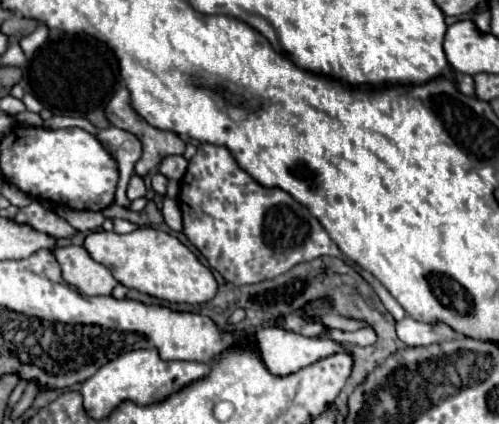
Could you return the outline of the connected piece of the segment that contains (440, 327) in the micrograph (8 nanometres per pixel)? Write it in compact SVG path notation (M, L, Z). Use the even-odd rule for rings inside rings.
M407 315L397 323L397 337L405 345L419 347L419 345L433 345L433 343L445 343L445 341L457 339L459 333L441 321L421 323Z

